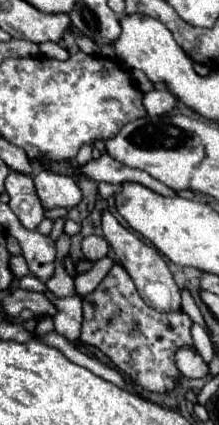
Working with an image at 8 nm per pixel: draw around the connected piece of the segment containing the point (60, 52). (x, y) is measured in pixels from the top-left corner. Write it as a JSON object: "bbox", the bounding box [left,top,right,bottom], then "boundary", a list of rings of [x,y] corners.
{"bbox":[39,43,69,61],"boundary":[[[41,43],[39,49],[41,49],[41,53],[43,53],[45,57],[53,57],[53,59],[59,59],[59,61],[69,59],[67,49],[63,49],[59,43]]]}

